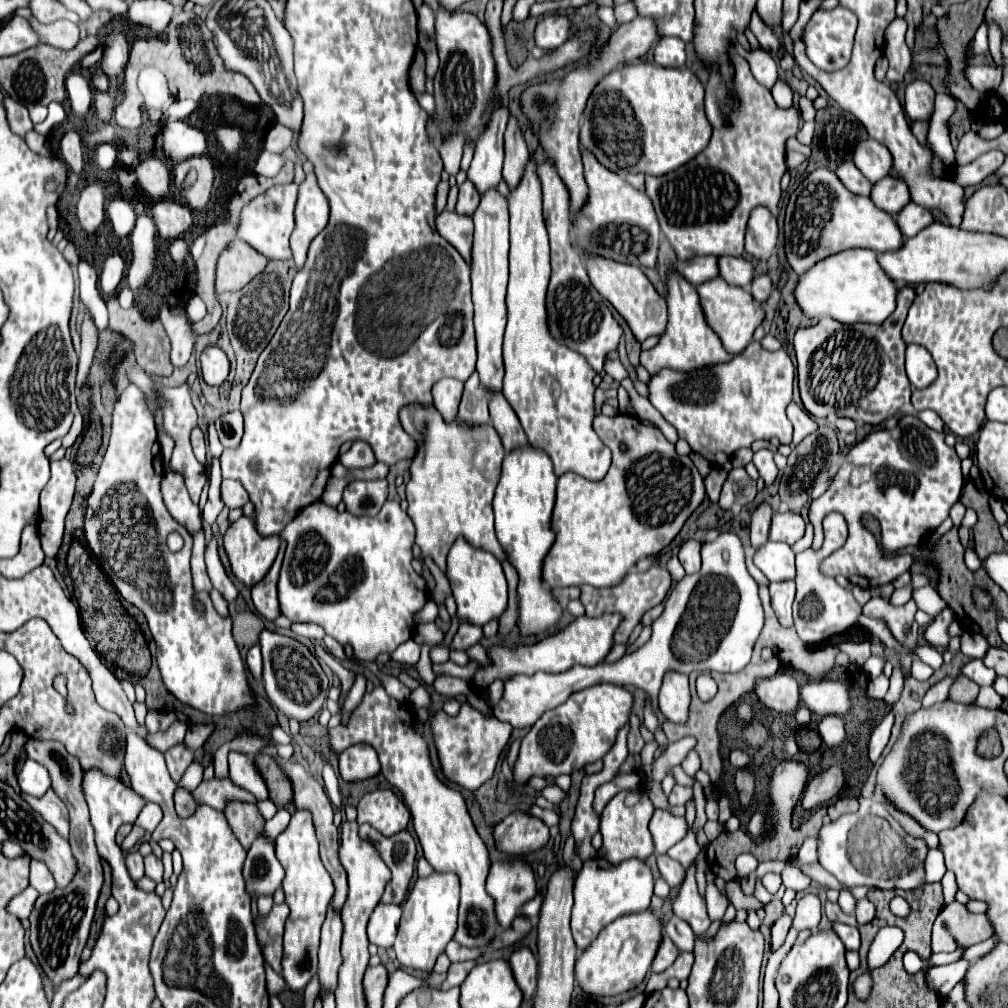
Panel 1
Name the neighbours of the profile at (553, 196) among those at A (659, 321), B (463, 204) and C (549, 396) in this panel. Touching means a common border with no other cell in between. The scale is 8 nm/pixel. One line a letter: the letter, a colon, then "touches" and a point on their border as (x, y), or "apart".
A: touches (591, 280)
B: apart
C: touches (549, 280)

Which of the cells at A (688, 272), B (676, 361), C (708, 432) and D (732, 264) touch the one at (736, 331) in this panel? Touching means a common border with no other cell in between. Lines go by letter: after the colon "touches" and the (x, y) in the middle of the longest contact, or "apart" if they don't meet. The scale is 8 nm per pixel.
A: touches (707, 280)
B: touches (708, 325)
C: touches (743, 350)
D: touches (733, 284)

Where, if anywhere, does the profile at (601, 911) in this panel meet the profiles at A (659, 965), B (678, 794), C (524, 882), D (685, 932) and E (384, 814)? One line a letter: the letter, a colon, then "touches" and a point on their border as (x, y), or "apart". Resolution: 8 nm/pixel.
A: apart
B: apart
C: apart
D: apart
E: apart

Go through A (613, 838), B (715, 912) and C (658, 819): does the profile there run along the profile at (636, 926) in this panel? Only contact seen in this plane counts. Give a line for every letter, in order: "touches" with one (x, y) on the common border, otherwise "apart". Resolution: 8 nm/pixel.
A: apart
B: apart
C: apart

